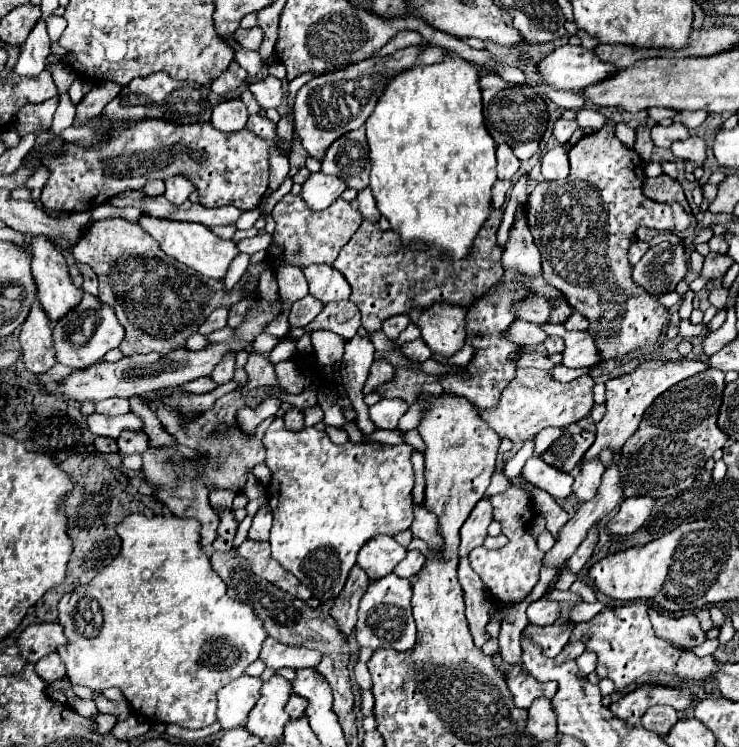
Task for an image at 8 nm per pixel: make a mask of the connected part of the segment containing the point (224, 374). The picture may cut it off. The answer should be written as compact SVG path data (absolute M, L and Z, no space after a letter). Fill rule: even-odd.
M227 353L227 355L219 361L219 365L215 365L215 369L213 369L213 373L211 373L211 379L213 379L215 383L223 385L223 383L231 381L233 371L235 371L235 355L237 355L237 353Z

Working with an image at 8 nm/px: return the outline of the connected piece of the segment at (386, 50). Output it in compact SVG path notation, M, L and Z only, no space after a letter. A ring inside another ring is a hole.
M401 31L397 33L385 47L381 47L375 55L389 55L389 53L395 53L397 49L401 47L411 47L411 45L417 45L417 43L423 43L423 37L417 33L417 31Z

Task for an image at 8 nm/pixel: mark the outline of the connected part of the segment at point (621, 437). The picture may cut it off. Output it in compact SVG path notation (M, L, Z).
M645 361L643 365L639 365L633 373L627 373L623 377L617 377L617 379L611 379L605 383L607 387L607 413L605 417L597 423L597 437L595 437L595 443L591 445L591 449L583 455L581 459L581 465L585 461L593 461L593 459L599 459L599 453L603 449L609 449L613 453L617 453L617 449L621 449L625 445L625 441L633 435L633 431L639 427L639 421L645 413L645 409L655 401L657 395L661 395L663 391L667 391L669 387L673 387L675 383L695 375L695 373L701 373L705 371L709 365L701 363L701 361L679 361L679 363L671 363L671 361Z

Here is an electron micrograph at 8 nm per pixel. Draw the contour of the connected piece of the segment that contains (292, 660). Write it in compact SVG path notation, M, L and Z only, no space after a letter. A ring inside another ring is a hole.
M267 637L259 659L271 667L271 669L279 669L279 667L291 667L291 669L301 669L301 667L315 667L321 661L321 653L317 651L309 651L309 649L299 649L299 647L287 647L279 641L275 641L273 637Z

